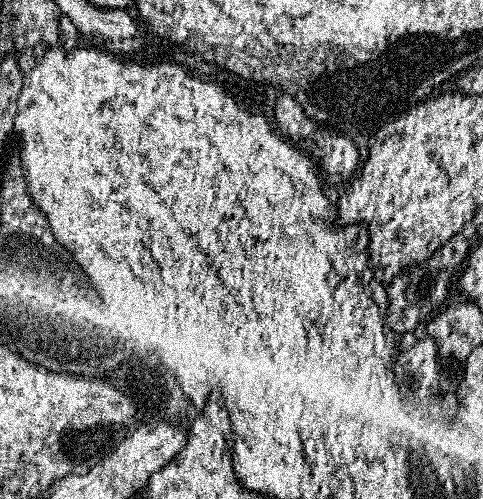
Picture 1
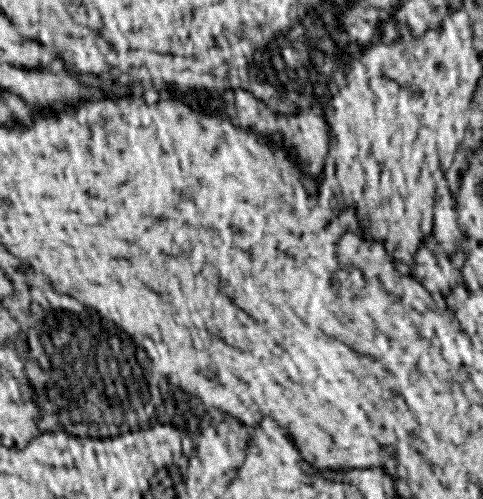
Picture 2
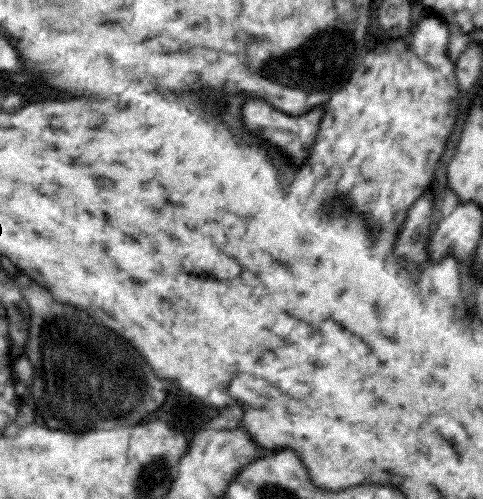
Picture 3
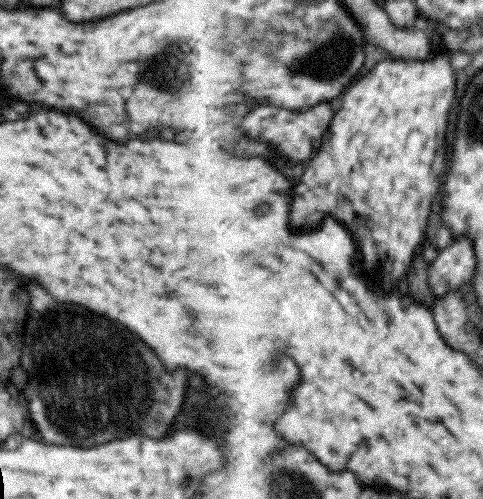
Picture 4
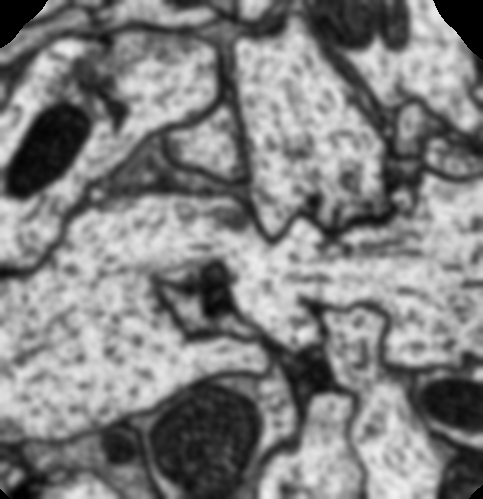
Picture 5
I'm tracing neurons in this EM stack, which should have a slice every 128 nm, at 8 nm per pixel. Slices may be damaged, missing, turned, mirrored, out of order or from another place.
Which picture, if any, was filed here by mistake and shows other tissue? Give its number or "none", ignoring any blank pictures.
none

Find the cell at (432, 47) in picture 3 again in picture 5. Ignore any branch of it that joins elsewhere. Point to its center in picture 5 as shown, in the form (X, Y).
(312, 149)

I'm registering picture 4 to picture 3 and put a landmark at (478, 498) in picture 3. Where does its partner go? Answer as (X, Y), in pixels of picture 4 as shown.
(464, 487)

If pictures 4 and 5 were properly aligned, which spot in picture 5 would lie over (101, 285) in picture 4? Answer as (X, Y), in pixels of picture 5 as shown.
(163, 371)

